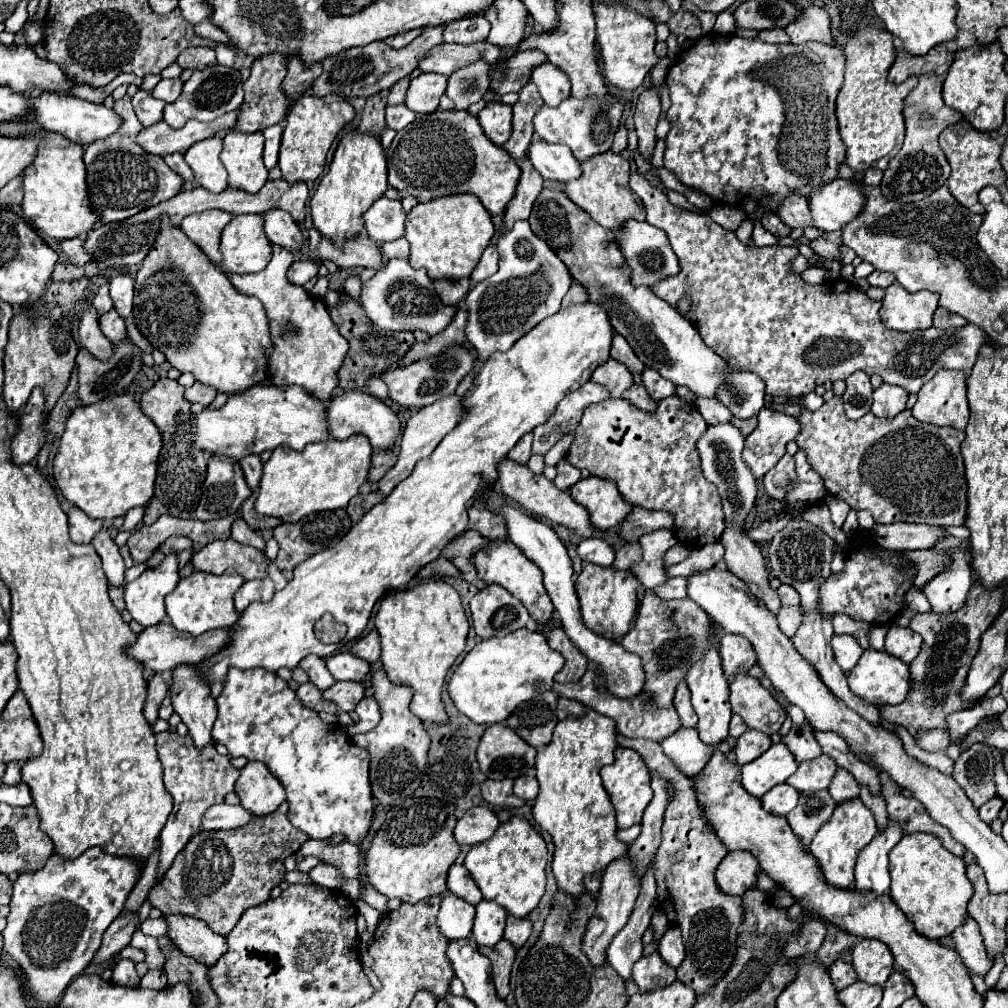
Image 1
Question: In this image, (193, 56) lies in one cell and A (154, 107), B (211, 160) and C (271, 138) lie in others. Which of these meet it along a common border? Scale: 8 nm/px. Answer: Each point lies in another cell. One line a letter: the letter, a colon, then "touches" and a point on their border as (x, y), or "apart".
A: apart
B: apart
C: apart

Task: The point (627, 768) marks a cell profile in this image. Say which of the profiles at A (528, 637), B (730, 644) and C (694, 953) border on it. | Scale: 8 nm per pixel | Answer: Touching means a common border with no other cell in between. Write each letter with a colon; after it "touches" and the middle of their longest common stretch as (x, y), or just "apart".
A: apart
B: apart
C: touches (639, 754)

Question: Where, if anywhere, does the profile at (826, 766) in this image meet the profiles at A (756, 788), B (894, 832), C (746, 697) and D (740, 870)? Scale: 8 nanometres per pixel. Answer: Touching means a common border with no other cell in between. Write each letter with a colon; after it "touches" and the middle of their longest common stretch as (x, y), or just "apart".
A: touches (792, 774)
B: apart
C: apart
D: apart

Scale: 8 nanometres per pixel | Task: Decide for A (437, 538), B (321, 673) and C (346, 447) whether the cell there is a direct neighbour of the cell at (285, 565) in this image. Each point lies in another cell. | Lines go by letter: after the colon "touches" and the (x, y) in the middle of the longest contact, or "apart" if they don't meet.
A: touches (319, 551)
B: apart
C: touches (314, 512)

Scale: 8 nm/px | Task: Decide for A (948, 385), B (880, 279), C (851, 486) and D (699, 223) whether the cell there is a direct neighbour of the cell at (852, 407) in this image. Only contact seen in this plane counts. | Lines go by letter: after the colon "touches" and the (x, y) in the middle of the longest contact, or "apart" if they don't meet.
A: apart
B: apart
C: touches (847, 415)
D: touches (858, 370)

